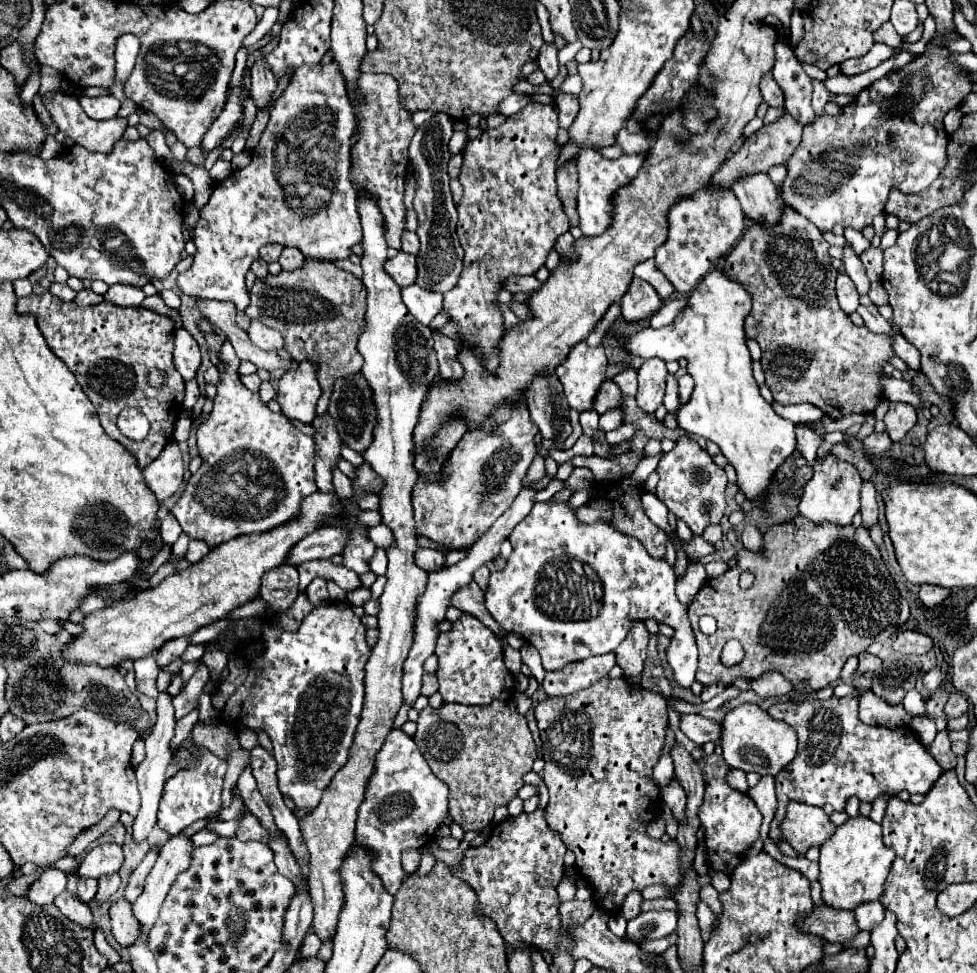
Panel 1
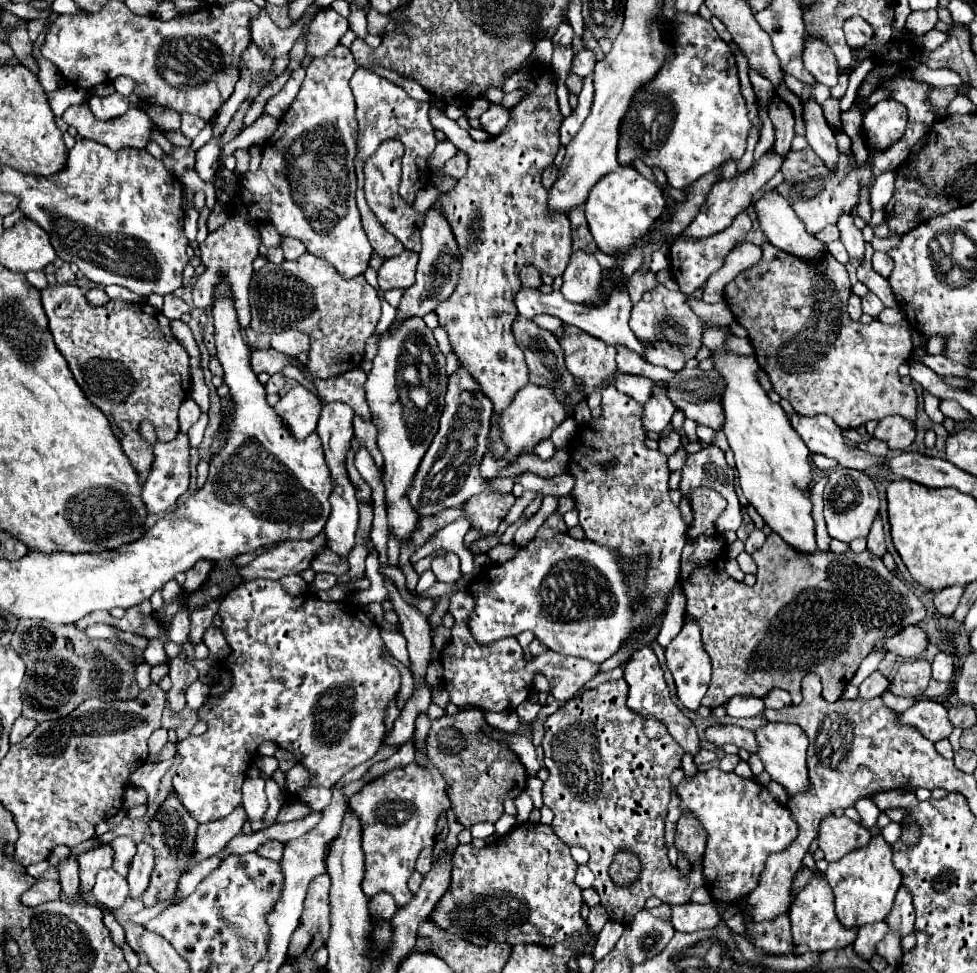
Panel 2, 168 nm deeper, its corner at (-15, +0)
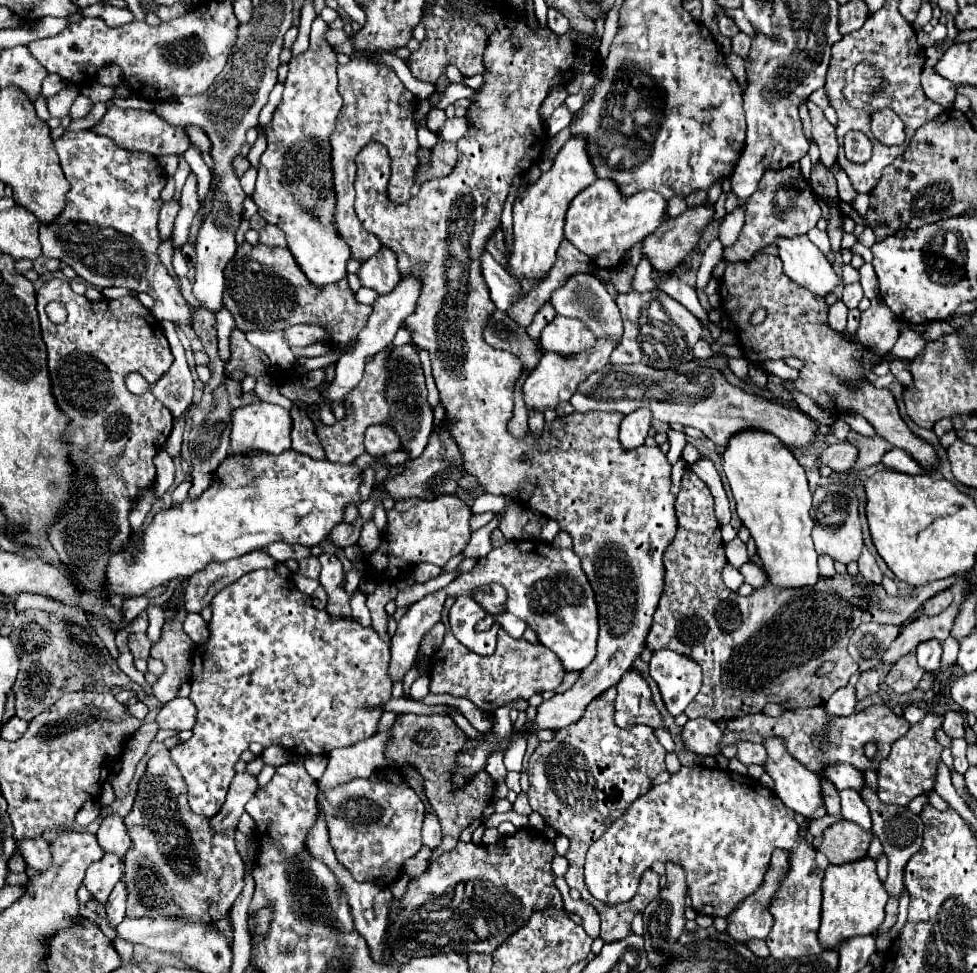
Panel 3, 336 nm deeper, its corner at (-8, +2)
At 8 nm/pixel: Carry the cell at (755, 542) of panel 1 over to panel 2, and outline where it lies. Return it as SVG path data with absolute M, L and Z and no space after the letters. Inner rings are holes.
M752 530L752 534L748 536L748 540L744 542L744 552L748 554L754 554L762 544L766 542L766 536L762 530Z

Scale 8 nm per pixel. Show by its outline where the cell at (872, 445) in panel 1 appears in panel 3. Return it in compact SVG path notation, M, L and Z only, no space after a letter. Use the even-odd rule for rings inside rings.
M839 442L839 444L833 444L829 446L821 458L819 458L819 466L823 464L829 464L835 472L845 472L849 468L853 468L853 464L857 462L857 448L849 442Z

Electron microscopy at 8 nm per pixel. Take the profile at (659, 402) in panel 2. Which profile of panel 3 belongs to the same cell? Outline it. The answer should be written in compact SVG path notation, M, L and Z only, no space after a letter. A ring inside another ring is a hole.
M639 408L627 414L621 422L621 432L619 432L619 440L623 448L641 446L651 428L651 420L653 420L653 412L649 408Z

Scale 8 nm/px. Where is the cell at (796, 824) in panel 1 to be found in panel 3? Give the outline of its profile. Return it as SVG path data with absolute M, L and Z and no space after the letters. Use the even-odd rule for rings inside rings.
M839 820L825 828L819 852L823 852L831 864L845 864L865 856L869 842L869 832L861 830L855 822Z

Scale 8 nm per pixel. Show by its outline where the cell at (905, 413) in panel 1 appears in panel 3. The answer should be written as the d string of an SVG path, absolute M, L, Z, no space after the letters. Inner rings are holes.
M849 432L847 436L847 442L855 444L859 448L859 458L857 458L857 464L853 466L853 470L863 470L867 466L873 466L877 462L881 462L881 456L885 452L889 452L893 448L893 444L889 444L885 438L881 436L863 436L863 434L857 434L857 432Z

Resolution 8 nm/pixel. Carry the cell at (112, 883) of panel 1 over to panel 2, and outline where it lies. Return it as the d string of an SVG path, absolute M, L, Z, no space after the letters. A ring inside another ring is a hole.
M116 836L108 842L114 848L114 870L122 876L128 874L130 862L136 854L136 842L130 836Z

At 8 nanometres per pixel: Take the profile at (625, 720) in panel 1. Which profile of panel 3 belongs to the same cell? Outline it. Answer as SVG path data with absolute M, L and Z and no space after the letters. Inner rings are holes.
M617 688L605 690L601 696L585 708L585 714L571 726L555 732L551 742L541 742L531 754L533 768L529 768L531 788L527 792L529 804L535 812L545 818L545 826L553 828L555 834L563 834L571 840L567 858L571 868L567 872L569 888L577 888L585 902L593 904L601 916L601 938L605 942L621 940L631 930L633 916L661 894L659 874L651 868L643 874L639 890L633 900L621 904L605 904L591 896L583 880L585 856L591 842L599 840L603 832L621 816L625 810L643 794L651 790L651 782L665 770L665 748L659 744L655 730L649 726L619 728L613 722L613 700ZM535 766L541 766L543 780L535 782Z

